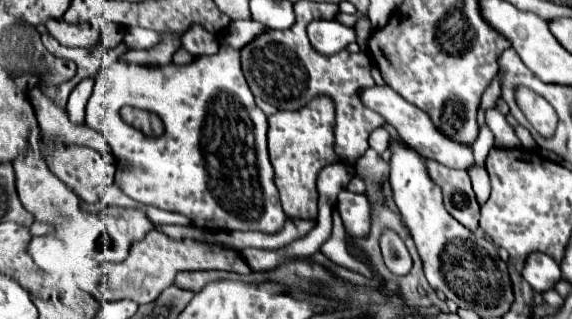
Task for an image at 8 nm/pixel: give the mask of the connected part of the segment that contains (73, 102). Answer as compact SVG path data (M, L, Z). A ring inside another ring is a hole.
M85 79L81 81L73 93L69 95L69 103L67 103L67 115L71 119L73 125L85 125L85 107L87 107L87 99L91 97L91 91L93 91L93 85L95 85L95 79Z

